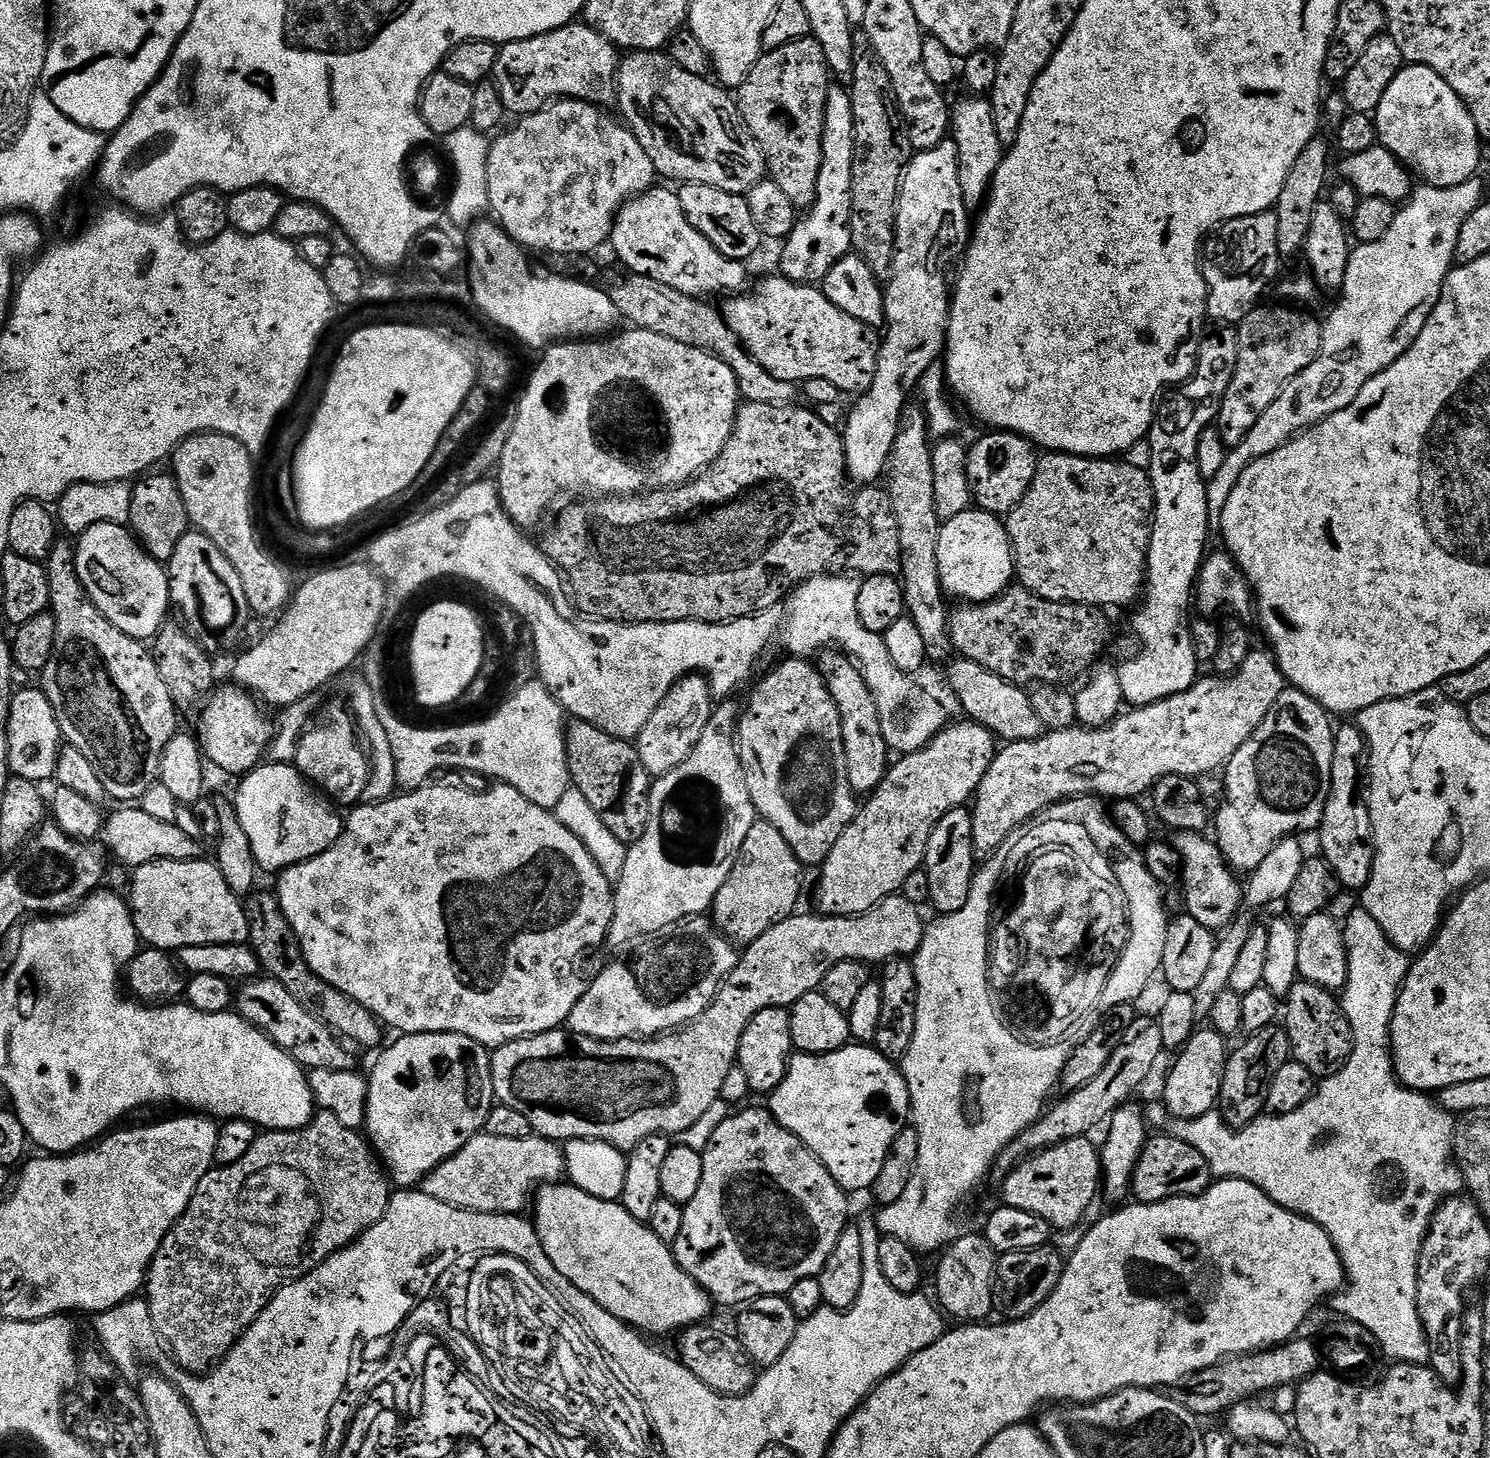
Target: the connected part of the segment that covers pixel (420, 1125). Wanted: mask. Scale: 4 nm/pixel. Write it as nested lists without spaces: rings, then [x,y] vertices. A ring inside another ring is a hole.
[[[414,1032],[396,1039],[400,1040],[379,1053],[381,1056],[372,1068],[372,1076],[367,1077],[366,1136],[391,1179],[395,1183],[397,1180],[401,1189],[408,1190],[419,1185],[439,1164],[446,1162],[446,1158],[462,1150],[470,1138],[477,1136],[494,1106],[496,1095],[492,1058],[484,1045],[453,1032]]]

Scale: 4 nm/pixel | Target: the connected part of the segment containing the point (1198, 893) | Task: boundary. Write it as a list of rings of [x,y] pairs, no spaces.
[[[1176,832],[1174,847],[1180,856],[1182,889],[1187,915],[1194,917],[1202,926],[1211,930],[1223,930],[1242,911],[1245,889],[1236,881],[1237,873],[1224,860],[1215,839],[1199,832]]]

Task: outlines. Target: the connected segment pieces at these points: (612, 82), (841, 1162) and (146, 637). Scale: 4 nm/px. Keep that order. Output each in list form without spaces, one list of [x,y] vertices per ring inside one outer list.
[[[573,22],[564,28],[547,32],[525,40],[509,40],[500,49],[500,57],[496,63],[494,83],[502,94],[505,113],[517,112],[517,117],[529,116],[531,112],[541,112],[543,108],[557,98],[588,100],[591,104],[608,106],[616,97],[616,74],[620,71],[621,53],[615,44],[588,27],[583,22]]]
[[[864,1042],[849,1043],[848,1047],[824,1056],[793,1055],[788,1061],[786,1078],[782,1078],[767,1100],[773,1118],[794,1133],[849,1194],[867,1193],[871,1189],[882,1170],[882,1162],[886,1162],[886,1154],[890,1154],[894,1138],[898,1138],[898,1134],[909,1123],[912,1110],[912,1099],[903,1071],[874,1046]]]
[[[123,524],[90,526],[78,538],[75,550],[76,576],[96,609],[126,635],[141,642],[151,641],[166,623],[168,608],[170,612],[165,565],[148,555]]]

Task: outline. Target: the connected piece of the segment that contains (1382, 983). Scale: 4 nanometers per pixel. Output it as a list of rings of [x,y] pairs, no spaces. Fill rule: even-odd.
[[[1363,910],[1350,913],[1348,921],[1345,919],[1342,927],[1344,941],[1348,947],[1348,977],[1342,989],[1342,1007],[1346,1018],[1350,1022],[1354,1043],[1352,1053],[1348,1055],[1348,1061],[1344,1064],[1342,1070],[1338,1070],[1338,1074],[1323,1077],[1317,1083],[1316,1091],[1313,1092],[1309,1100],[1302,1102],[1302,1106],[1298,1106],[1298,1110],[1294,1110],[1285,1116],[1261,1115],[1260,1119],[1255,1120],[1253,1124],[1248,1124],[1245,1128],[1233,1128],[1216,1110],[1202,1114],[1200,1118],[1176,1120],[1160,1102],[1146,1108],[1146,1120],[1153,1129],[1163,1130],[1167,1135],[1186,1142],[1186,1146],[1194,1146],[1194,1150],[1198,1150],[1198,1154],[1202,1154],[1202,1158],[1206,1158],[1213,1177],[1250,1182],[1254,1186],[1258,1186],[1258,1190],[1262,1190],[1278,1206],[1296,1212],[1300,1216],[1305,1216],[1307,1220],[1313,1220],[1315,1224],[1322,1226],[1322,1230],[1326,1230],[1326,1234],[1332,1239],[1334,1246],[1338,1250],[1340,1260],[1344,1264],[1344,1274],[1348,1283],[1342,1294],[1331,1297],[1330,1304],[1333,1304],[1340,1311],[1340,1314],[1343,1314],[1347,1319],[1366,1326],[1366,1330],[1370,1330],[1370,1334],[1374,1334],[1379,1351],[1384,1351],[1389,1356],[1389,1361],[1427,1365],[1430,1360],[1428,1339],[1420,1321],[1418,1302],[1416,1301],[1416,1295],[1418,1294],[1418,1282],[1416,1281],[1418,1278],[1418,1262],[1420,1261],[1420,1251],[1424,1245],[1428,1227],[1433,1214],[1436,1213],[1436,1209],[1440,1207],[1443,1201],[1449,1199],[1453,1194],[1459,1193],[1465,1187],[1464,1178],[1460,1175],[1457,1165],[1454,1163],[1454,1145],[1456,1143],[1458,1120],[1453,1113],[1446,1111],[1433,1097],[1431,1100],[1430,1097],[1423,1096],[1422,1093],[1415,1092],[1412,1088],[1403,1088],[1400,1085],[1403,1083],[1396,1075],[1396,1069],[1392,1067],[1392,1015],[1400,997],[1400,990],[1404,986],[1404,979],[1408,977],[1409,953],[1398,950],[1398,946],[1391,944],[1386,938],[1386,930],[1382,930],[1382,926],[1378,926],[1378,922],[1374,922],[1374,918],[1370,918],[1370,914]]]

